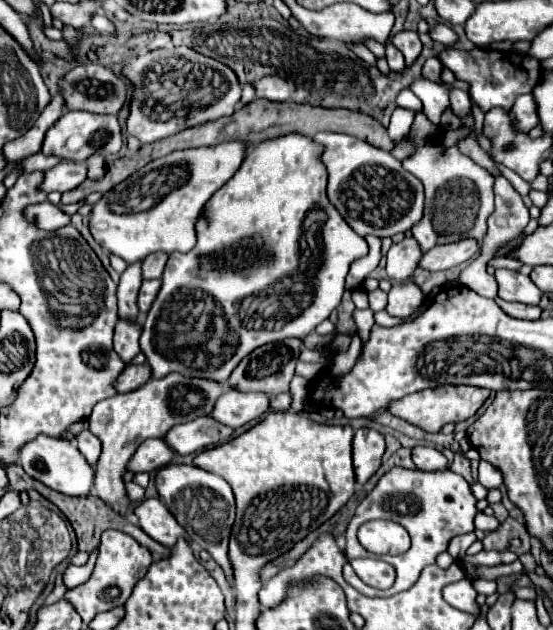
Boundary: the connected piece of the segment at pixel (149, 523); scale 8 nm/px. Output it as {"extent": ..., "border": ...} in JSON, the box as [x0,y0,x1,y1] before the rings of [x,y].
{"extent":[135,499,187,547],"border":[[[145,499],[135,507],[141,529],[165,547],[175,547],[181,537],[187,537],[187,531],[175,521],[175,517],[165,509],[159,499]]]}

